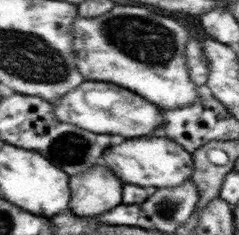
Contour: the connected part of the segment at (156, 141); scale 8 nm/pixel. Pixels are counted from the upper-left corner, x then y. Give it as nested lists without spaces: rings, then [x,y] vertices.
[[[140,136],[126,140],[122,144],[112,144],[104,154],[106,166],[128,184],[138,186],[160,186],[160,188],[173,188],[181,186],[185,180],[191,178],[196,170],[193,155],[177,141],[162,137]]]

